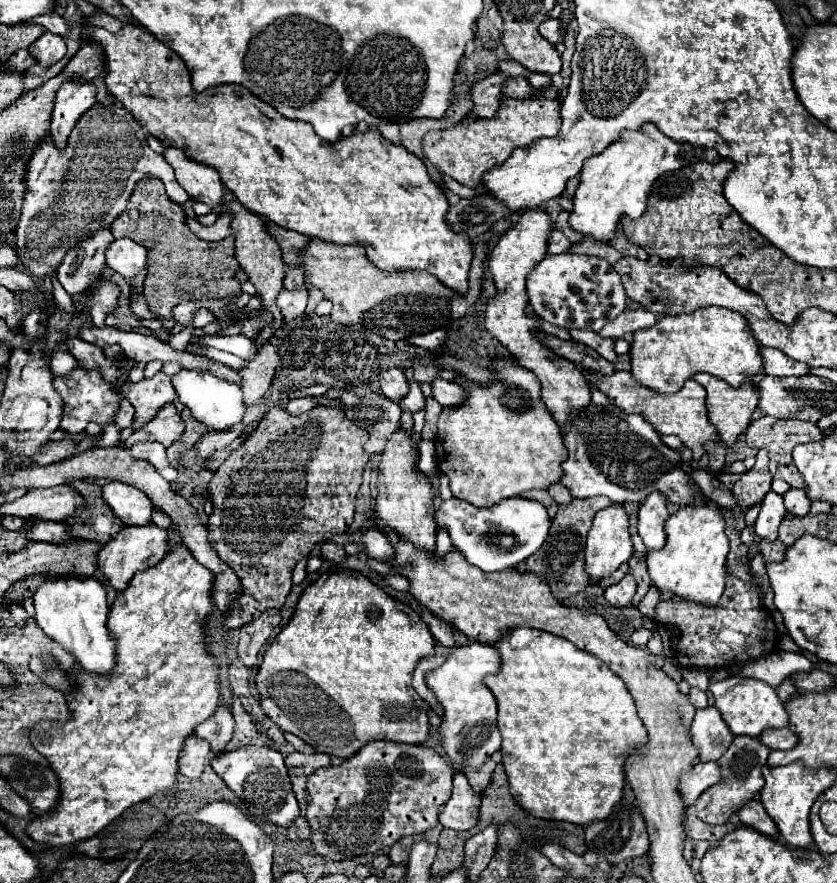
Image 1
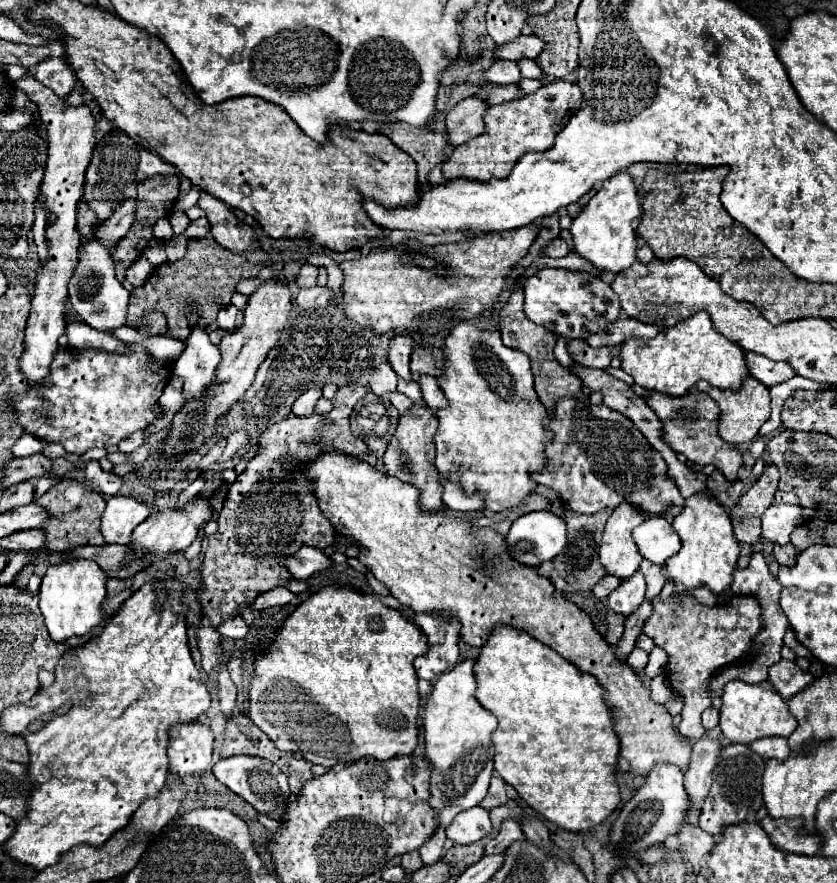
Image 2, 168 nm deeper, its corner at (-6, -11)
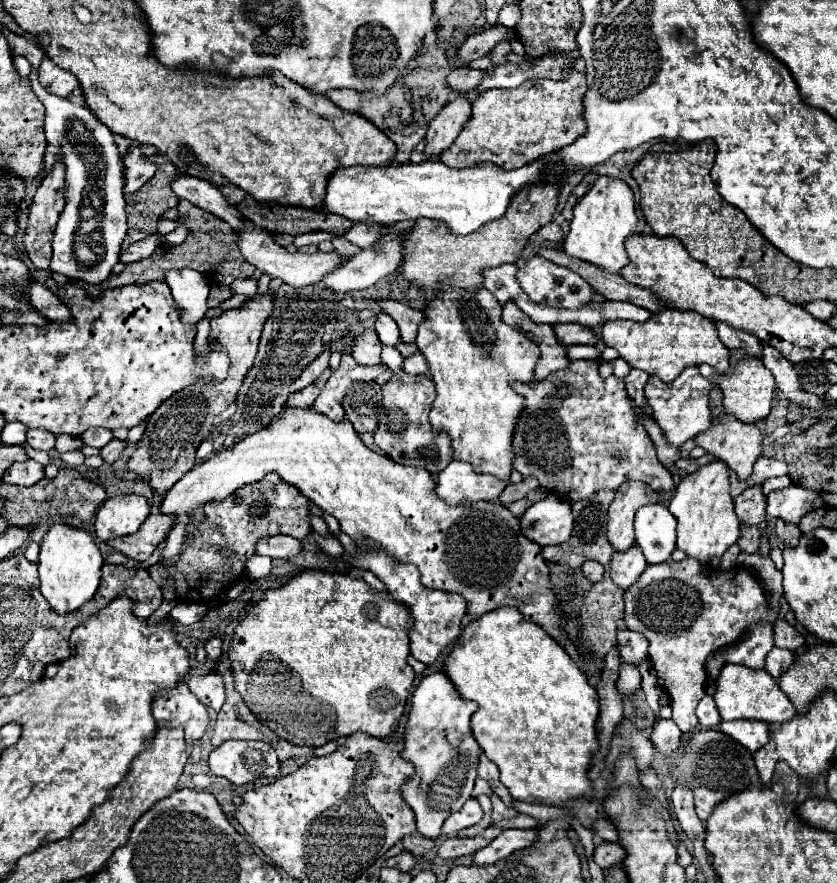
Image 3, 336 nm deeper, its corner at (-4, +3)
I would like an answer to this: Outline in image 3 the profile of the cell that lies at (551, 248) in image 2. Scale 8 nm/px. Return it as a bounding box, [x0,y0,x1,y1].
[538,222,564,242]

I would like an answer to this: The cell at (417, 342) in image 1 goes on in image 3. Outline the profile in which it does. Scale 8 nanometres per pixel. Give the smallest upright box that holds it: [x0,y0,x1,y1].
[374,312,400,346]

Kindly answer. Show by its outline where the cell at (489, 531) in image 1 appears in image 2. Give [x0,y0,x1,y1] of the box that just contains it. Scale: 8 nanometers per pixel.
[504,512,566,568]

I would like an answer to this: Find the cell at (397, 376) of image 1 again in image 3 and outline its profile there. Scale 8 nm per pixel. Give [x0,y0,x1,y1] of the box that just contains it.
[350,328,382,366]

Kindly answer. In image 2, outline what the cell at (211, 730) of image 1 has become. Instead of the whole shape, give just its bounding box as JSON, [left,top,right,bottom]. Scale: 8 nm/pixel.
[218,666,236,720]

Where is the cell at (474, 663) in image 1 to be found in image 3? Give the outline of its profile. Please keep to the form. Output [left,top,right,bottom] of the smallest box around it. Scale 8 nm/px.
[400,672,482,838]

